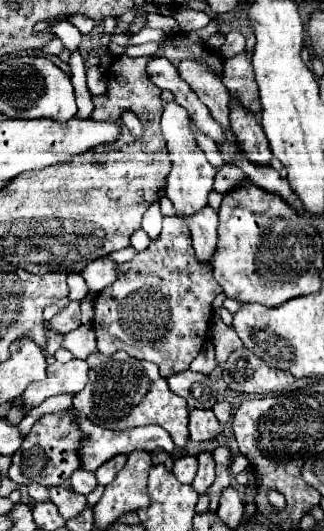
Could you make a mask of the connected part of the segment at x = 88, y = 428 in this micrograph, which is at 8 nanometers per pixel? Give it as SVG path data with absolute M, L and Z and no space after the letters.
M79 418L79 424L83 426L83 432L87 434L87 438L83 440L83 446L79 450L85 470L97 470L109 458L113 458L117 454L131 454L133 450L153 452L153 450L163 448L169 454L175 452L175 444L173 444L171 436L161 426L141 426L141 428L135 428L135 430L107 430L107 428L99 428L99 426L91 424L87 418Z

